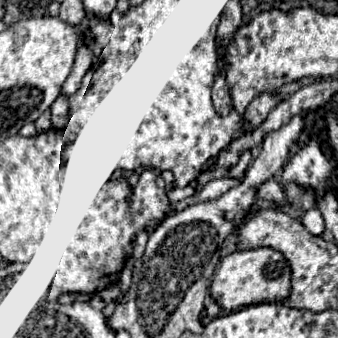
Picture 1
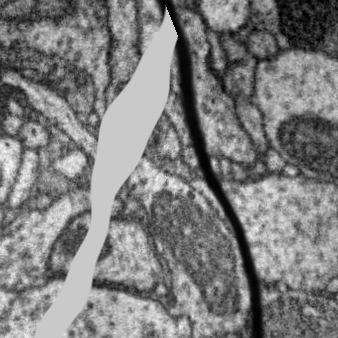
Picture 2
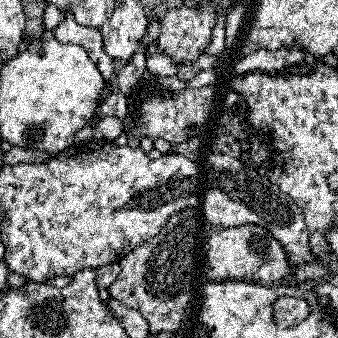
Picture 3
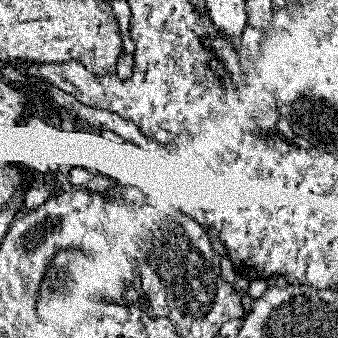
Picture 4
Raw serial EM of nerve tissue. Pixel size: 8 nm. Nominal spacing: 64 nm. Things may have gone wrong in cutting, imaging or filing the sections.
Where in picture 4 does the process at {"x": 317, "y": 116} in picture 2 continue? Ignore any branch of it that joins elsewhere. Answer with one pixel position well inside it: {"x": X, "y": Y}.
{"x": 324, "y": 79}

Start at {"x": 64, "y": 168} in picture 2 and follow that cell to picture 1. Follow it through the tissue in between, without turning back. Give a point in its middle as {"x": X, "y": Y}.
{"x": 270, "y": 192}

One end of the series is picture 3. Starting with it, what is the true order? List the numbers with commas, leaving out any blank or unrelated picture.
3, 4, 1, 2

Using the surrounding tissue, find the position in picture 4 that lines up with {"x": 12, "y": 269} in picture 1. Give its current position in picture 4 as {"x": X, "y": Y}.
{"x": 327, "y": 296}

